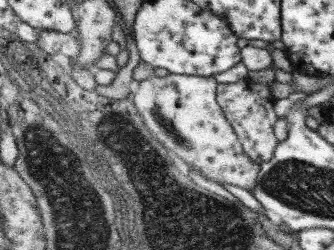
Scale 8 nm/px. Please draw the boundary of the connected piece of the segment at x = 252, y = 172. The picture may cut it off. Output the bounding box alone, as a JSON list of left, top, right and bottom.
[134,75,260,192]

